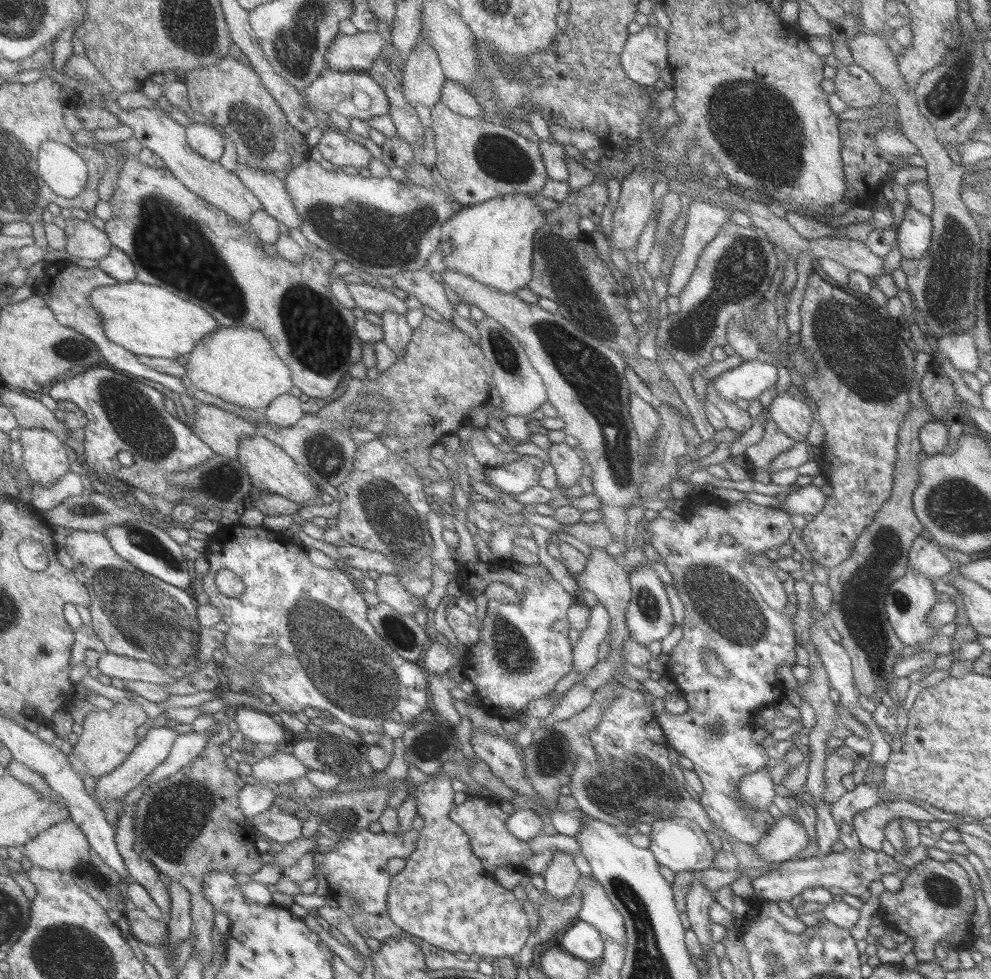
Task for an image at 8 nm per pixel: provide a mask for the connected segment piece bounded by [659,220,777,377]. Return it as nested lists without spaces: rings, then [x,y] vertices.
[[[730,220],[725,221],[707,242],[679,293],[678,313],[665,313],[673,322],[673,328],[667,334],[665,330],[659,334],[659,340],[667,346],[668,353],[679,361],[688,377],[712,361],[711,349],[714,346],[726,344],[728,321],[764,300],[762,294],[769,288],[776,268],[772,244],[751,226],[742,227]]]

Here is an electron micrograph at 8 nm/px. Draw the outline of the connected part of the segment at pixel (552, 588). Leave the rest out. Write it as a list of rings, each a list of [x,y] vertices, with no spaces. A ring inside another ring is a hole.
[[[492,560],[474,565],[463,563],[459,565],[458,571],[457,582],[465,595],[485,595],[493,582],[503,582],[526,594],[526,600],[519,604],[503,604],[497,600],[488,600],[479,643],[470,645],[473,656],[467,656],[461,666],[464,679],[471,681],[475,686],[478,704],[489,715],[501,719],[513,717],[515,713],[523,712],[531,701],[551,694],[557,682],[574,669],[574,643],[569,640],[569,608],[574,606],[575,597],[557,582],[549,571],[532,565],[522,565],[516,561]]]

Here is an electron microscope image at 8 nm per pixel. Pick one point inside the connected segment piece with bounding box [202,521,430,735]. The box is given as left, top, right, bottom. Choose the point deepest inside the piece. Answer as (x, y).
(330, 657)

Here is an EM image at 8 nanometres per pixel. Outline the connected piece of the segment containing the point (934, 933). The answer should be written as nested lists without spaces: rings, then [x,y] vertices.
[[[927,857],[907,870],[899,890],[885,890],[879,895],[878,917],[884,926],[902,937],[913,938],[912,953],[919,963],[935,960],[933,948],[937,944],[957,950],[961,950],[961,946],[969,946],[973,912],[974,899],[968,876],[952,859],[940,862]]]

